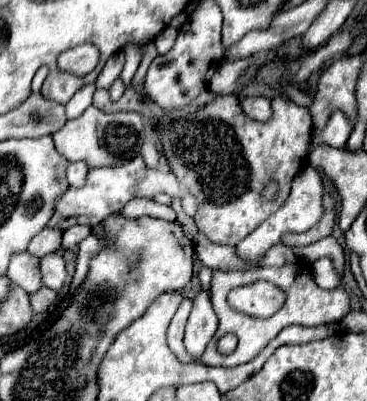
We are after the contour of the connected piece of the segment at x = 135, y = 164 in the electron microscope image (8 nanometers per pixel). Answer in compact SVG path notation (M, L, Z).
M141 155L133 157L129 163L123 163L121 167L101 167L101 169L91 169L87 175L87 183L81 189L69 187L69 191L57 201L55 213L47 227L57 227L57 229L69 229L73 225L87 225L95 227L101 223L111 213L117 213L125 207L127 201L133 197L147 197L151 199L157 193L169 193L169 195L181 195L181 185L172 173L161 173L157 169L147 169L145 161Z

